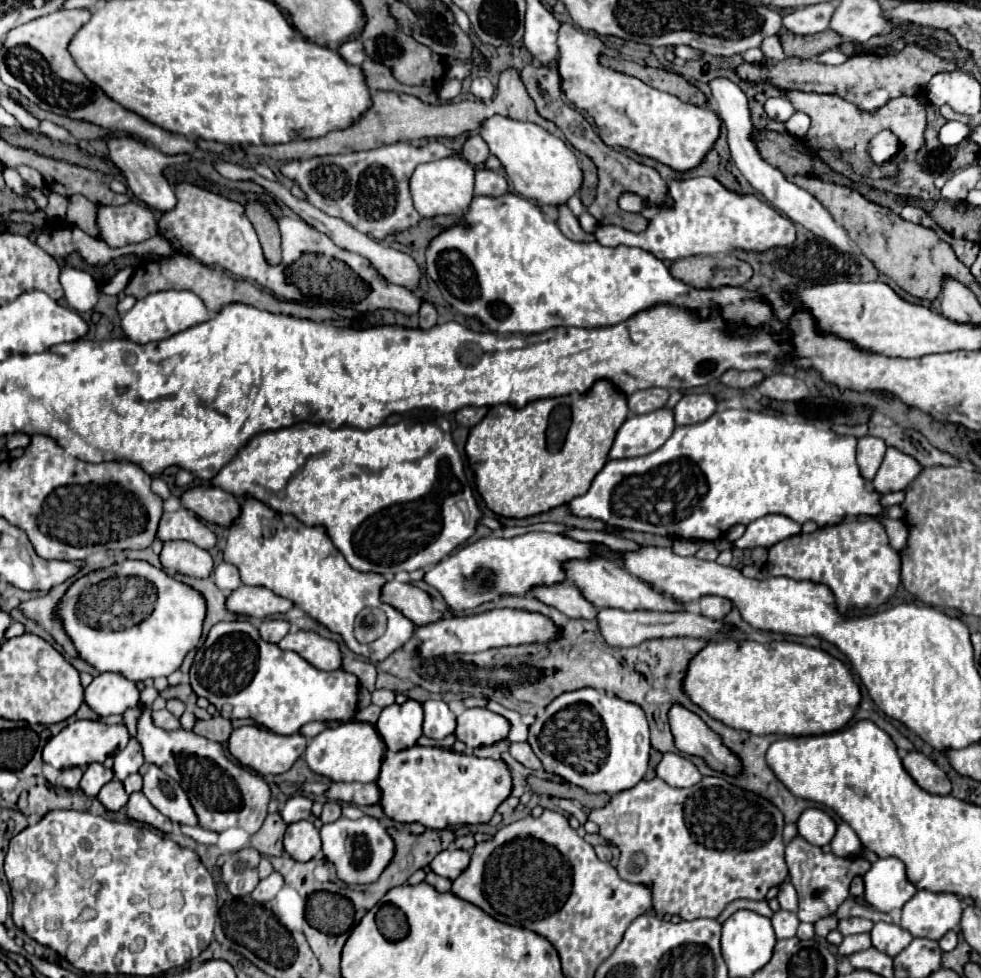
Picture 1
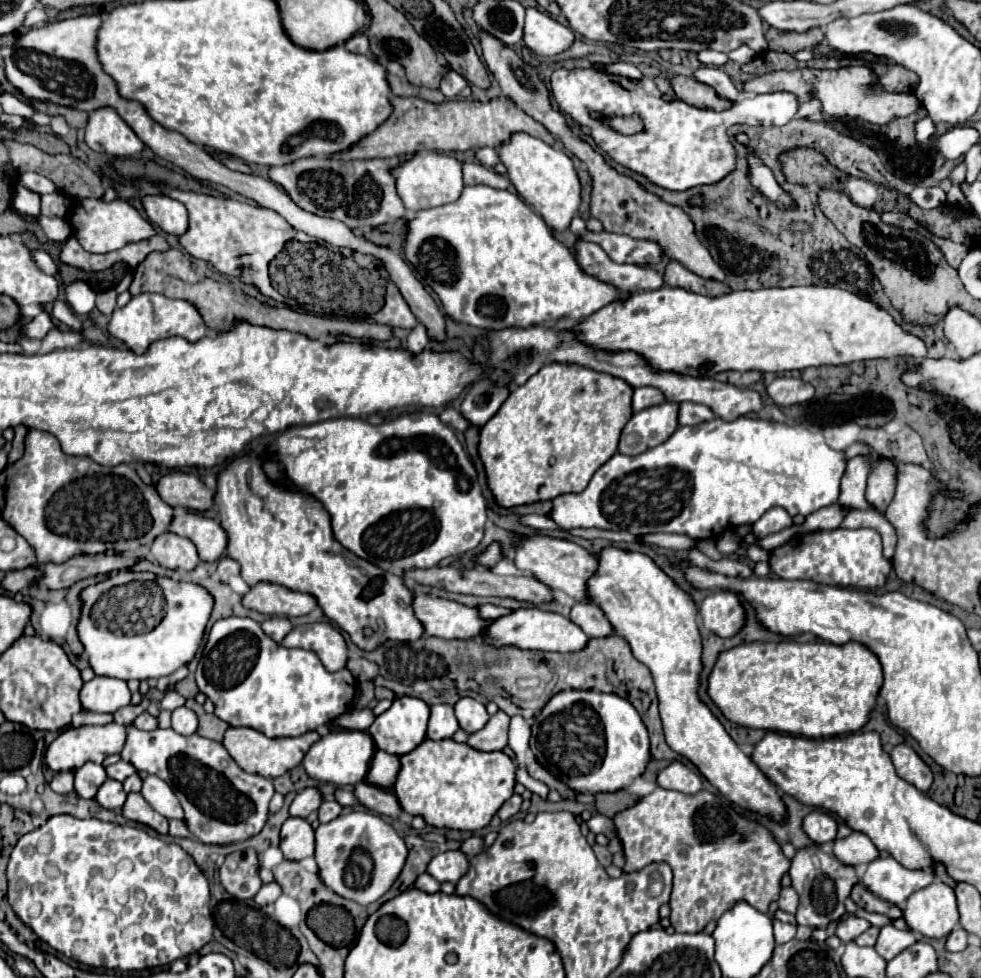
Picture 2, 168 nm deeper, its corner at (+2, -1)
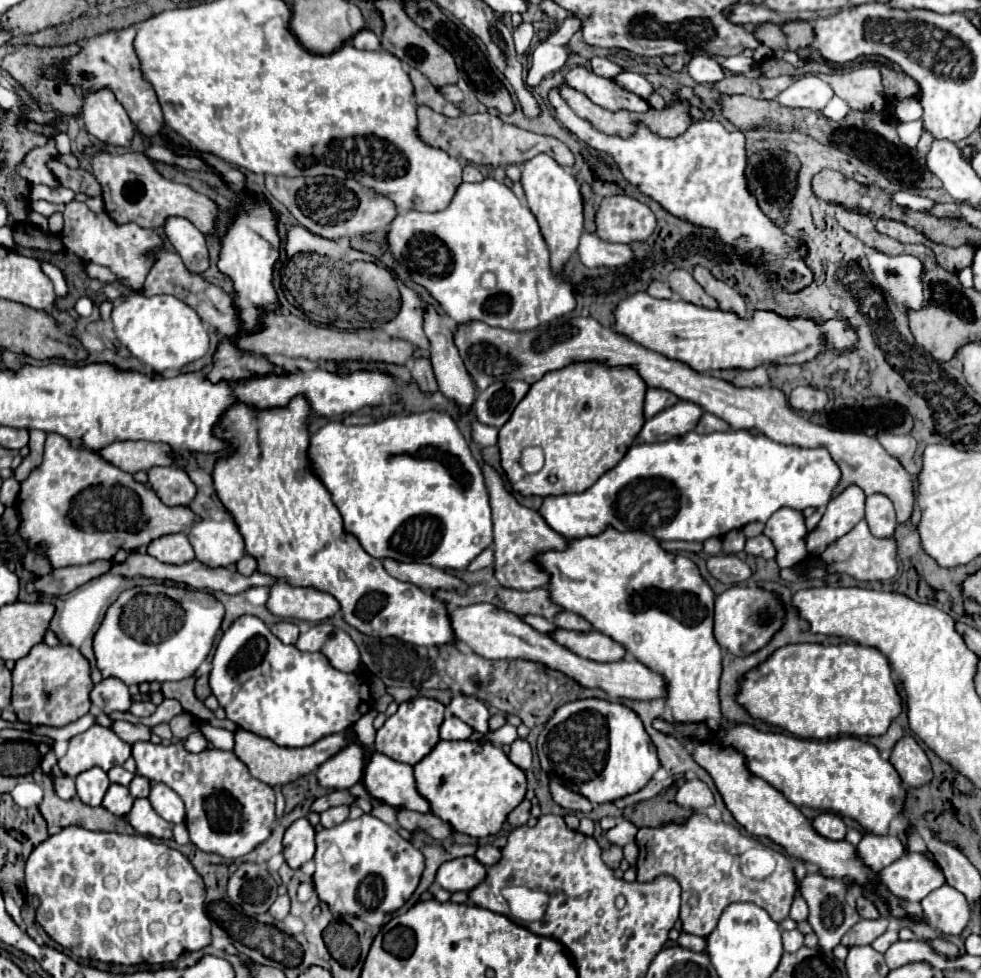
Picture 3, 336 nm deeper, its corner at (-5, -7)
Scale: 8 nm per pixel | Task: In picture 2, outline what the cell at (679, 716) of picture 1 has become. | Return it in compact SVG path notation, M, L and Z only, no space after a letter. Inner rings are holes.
M607 546L599 550L595 558L599 566L587 580L589 602L605 612L613 632L623 636L629 642L633 656L651 670L669 748L691 760L729 802L785 824L787 808L777 794L777 788L733 742L709 706L699 700L703 646L697 626L699 608L691 594L681 590L647 554Z

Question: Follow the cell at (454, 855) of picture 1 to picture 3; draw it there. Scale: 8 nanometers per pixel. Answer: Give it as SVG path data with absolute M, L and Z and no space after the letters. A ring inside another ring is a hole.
M474 856L454 858L440 866L436 874L436 884L440 884L448 892L472 890L486 878L486 866L482 866Z

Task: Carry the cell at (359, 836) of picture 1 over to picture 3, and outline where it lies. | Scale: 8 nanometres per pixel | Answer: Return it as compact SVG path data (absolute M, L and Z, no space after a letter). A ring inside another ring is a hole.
M362 814L356 820L344 820L342 824L334 828L324 828L316 834L316 872L314 872L314 886L322 902L334 904L336 900L342 900L344 910L360 916L370 910L380 912L396 912L402 908L402 904L412 896L420 882L420 874L424 870L424 856L418 848L414 848L408 840L404 840L394 828L390 828L386 822Z

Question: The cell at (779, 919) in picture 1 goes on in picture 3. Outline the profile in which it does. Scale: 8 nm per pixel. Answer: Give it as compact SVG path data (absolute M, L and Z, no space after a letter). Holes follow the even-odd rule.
M784 930L782 932L782 940L784 940L784 950L786 952L796 952L800 946L802 946L802 940L804 936L798 932L798 930Z

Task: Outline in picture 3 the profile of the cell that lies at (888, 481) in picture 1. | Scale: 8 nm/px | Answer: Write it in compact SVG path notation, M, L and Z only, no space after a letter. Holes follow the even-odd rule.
M872 494L866 498L866 522L870 532L878 538L888 538L896 528L896 514L892 500L884 494Z

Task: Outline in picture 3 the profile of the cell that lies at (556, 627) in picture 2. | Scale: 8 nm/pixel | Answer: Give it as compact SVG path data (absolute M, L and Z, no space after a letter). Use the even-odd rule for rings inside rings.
M556 626L548 636L556 644L574 652L576 656L582 656L582 658L588 658L594 662L618 662L626 656L626 650L618 642L614 642L612 638L608 638L596 630L572 632L572 630L564 630L564 628Z

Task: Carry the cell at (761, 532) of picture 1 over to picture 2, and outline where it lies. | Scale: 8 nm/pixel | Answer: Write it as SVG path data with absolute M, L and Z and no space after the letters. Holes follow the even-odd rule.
M771 508L767 510L755 524L753 524L753 534L763 538L767 534L773 534L773 532L779 532L787 526L791 526L793 520L791 516L785 512L785 508Z

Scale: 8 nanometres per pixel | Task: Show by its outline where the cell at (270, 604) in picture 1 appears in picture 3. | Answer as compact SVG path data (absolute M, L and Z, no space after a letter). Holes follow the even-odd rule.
M276 582L270 588L266 608L280 618L298 618L306 622L322 622L340 610L334 596L316 588L294 588L286 582Z

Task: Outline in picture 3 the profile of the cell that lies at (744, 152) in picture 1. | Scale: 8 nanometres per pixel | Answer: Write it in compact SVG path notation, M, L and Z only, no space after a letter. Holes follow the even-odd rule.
M698 54L698 56L694 56L692 60L690 60L690 64L688 64L688 74L696 80L696 82L702 82L702 84L716 84L716 82L720 82L722 78L724 78L724 72L722 72L722 68L720 68L720 64L714 60L714 58L710 58L710 56L706 56L706 54Z

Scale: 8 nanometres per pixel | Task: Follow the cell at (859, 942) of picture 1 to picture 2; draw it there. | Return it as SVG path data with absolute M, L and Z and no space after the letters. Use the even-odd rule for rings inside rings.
M871 926L867 932L863 932L855 942L859 944L859 946L875 946L875 942L877 942L877 936L879 936L879 930L881 928L877 928L877 926Z

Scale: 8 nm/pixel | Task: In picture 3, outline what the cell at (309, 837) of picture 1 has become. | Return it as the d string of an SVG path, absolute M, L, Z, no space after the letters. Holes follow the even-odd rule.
M306 818L296 820L284 834L284 858L290 868L300 868L314 858L314 828Z

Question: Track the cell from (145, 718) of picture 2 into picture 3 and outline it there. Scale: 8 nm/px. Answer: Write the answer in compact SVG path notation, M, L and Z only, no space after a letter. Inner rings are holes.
M114 722L112 724L112 730L128 744L134 744L138 740L150 740L152 736L152 730L144 724L132 724L132 722Z

